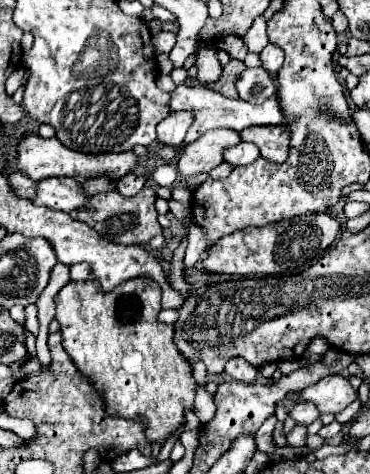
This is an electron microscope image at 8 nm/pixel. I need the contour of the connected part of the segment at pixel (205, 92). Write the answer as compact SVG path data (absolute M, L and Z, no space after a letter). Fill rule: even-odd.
M176 86L174 92L170 92L170 112L178 112L178 110L188 110L194 116L194 122L186 134L186 144L198 140L204 132L212 130L212 128L232 128L236 132L248 128L248 126L266 126L266 124L282 124L284 116L278 108L278 100L276 96L268 98L264 104L260 106L252 106L250 102L242 102L242 100L230 100L224 98L220 92L214 92L210 88L200 88L200 86Z

